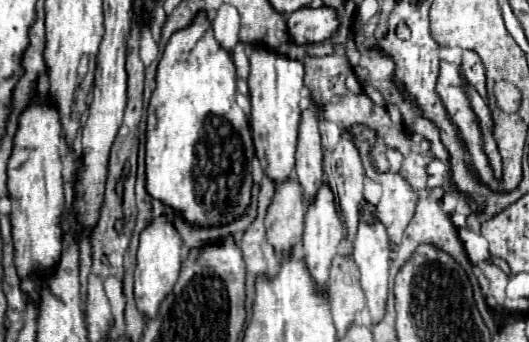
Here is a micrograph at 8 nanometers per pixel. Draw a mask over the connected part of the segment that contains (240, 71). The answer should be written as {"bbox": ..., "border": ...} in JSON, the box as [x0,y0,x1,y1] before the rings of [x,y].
{"bbox":[232,42,248,96],"border":[[[238,42],[238,46],[234,48],[232,52],[232,60],[234,60],[234,66],[236,66],[236,74],[238,74],[238,90],[242,94],[248,96],[248,52],[246,52],[246,44],[244,42]]]}

